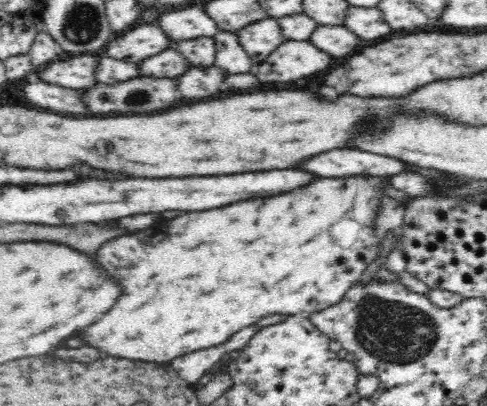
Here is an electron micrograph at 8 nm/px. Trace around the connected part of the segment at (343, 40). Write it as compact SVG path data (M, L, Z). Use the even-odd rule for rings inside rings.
M330 25L318 27L312 33L310 41L318 49L326 51L332 57L346 57L348 53L354 53L364 43L360 37L352 35L350 29L346 29L346 27L330 27Z

